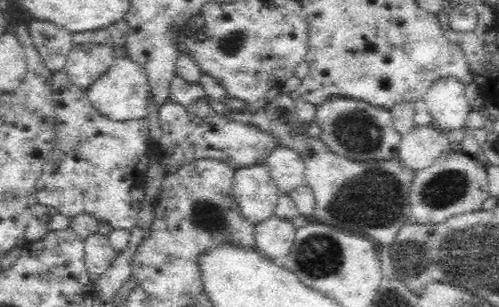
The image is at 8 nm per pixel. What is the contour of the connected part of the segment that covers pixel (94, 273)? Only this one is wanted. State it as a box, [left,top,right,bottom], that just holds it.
[84,232,123,286]

